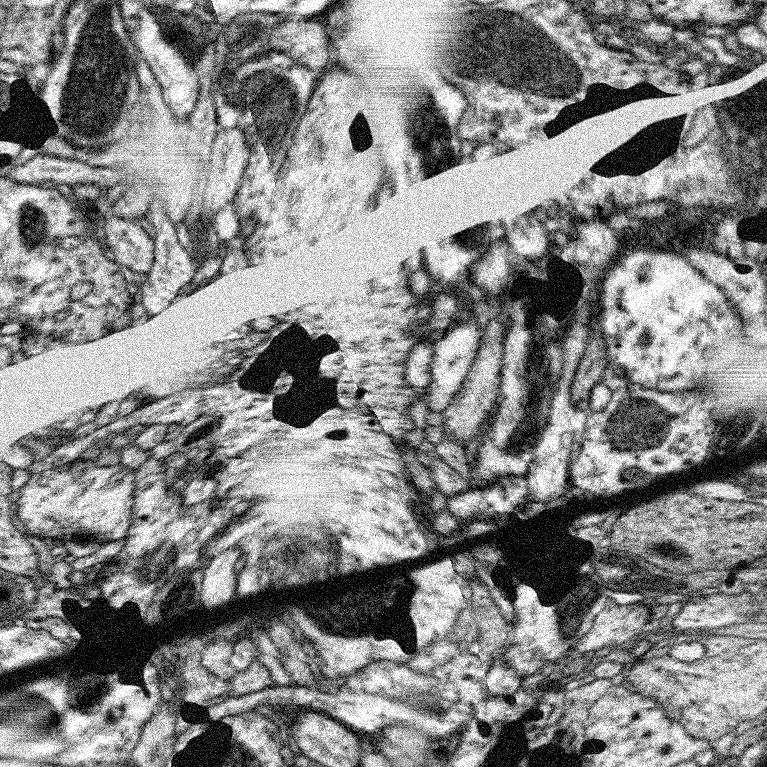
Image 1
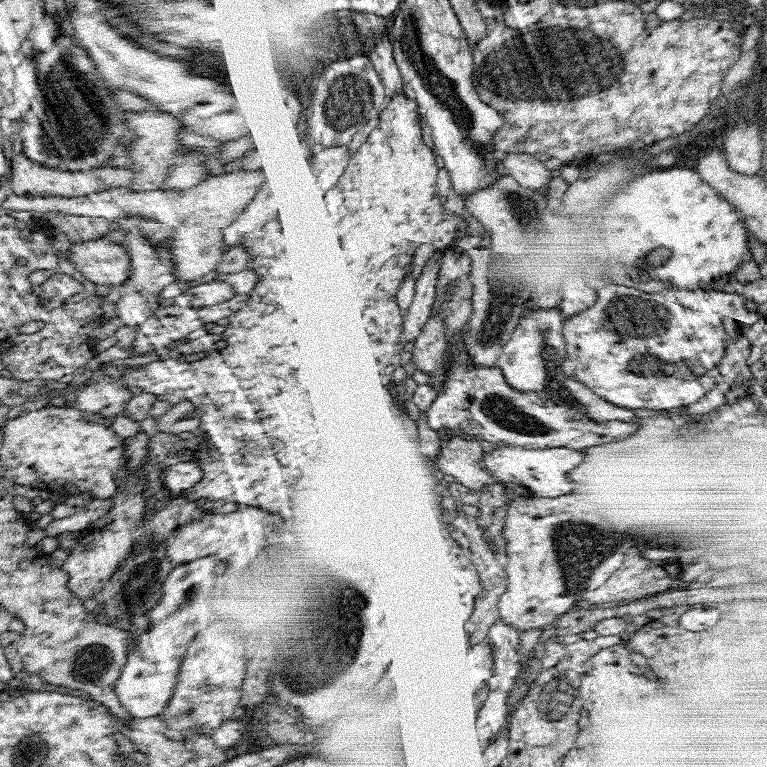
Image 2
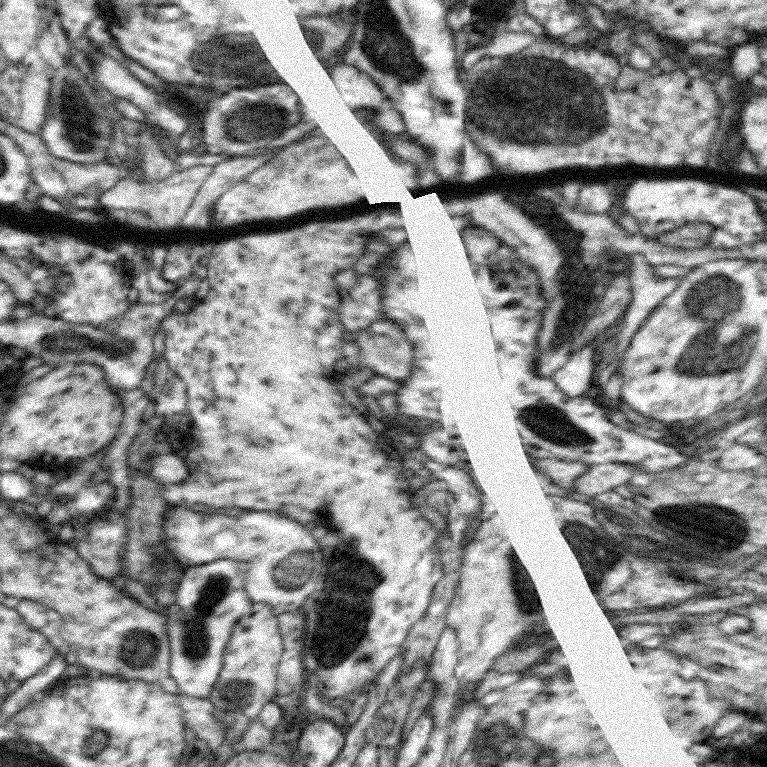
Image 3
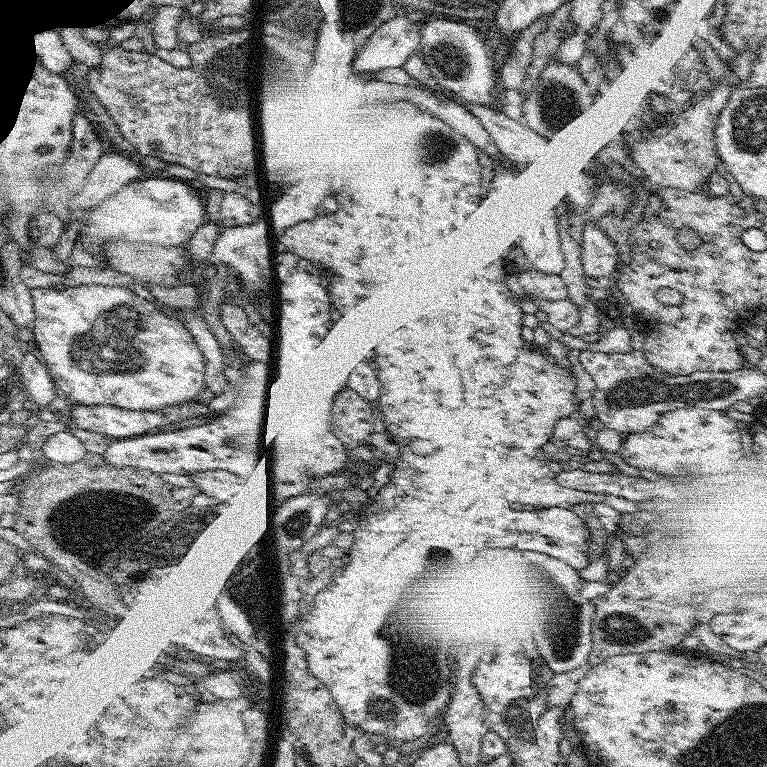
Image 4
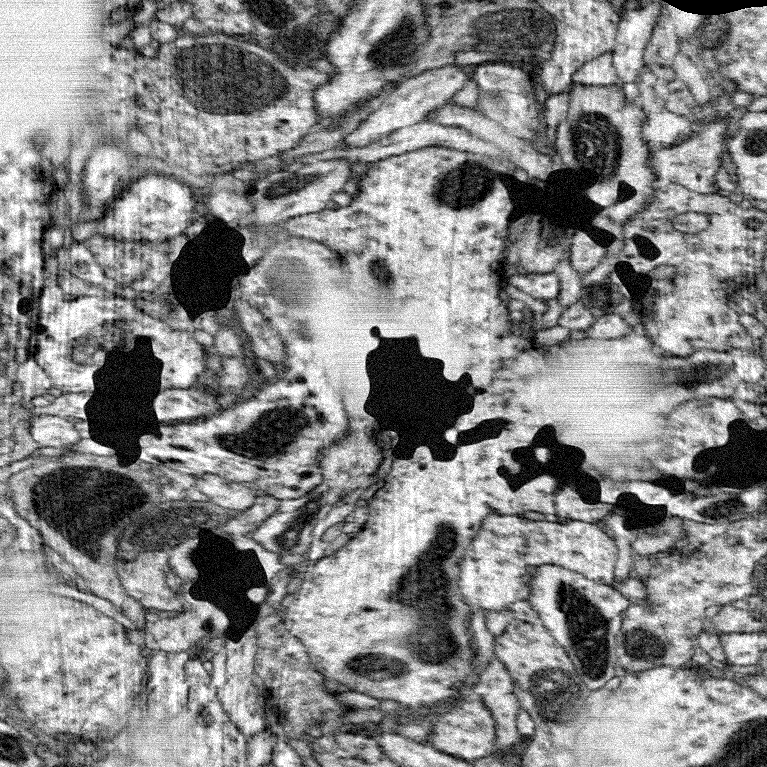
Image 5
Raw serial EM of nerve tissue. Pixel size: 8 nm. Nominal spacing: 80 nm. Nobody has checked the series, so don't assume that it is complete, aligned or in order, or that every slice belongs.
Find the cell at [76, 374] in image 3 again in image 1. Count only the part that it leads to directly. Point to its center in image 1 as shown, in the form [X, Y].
[71, 504]

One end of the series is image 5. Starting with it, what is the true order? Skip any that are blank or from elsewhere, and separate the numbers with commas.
5, 4, 3, 2, 1

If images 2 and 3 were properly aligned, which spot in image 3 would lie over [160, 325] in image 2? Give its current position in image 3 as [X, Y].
[172, 263]

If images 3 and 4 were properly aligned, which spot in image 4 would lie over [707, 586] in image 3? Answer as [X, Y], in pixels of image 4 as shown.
[105, 596]

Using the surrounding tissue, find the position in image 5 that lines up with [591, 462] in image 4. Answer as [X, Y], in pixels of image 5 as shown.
[601, 469]

